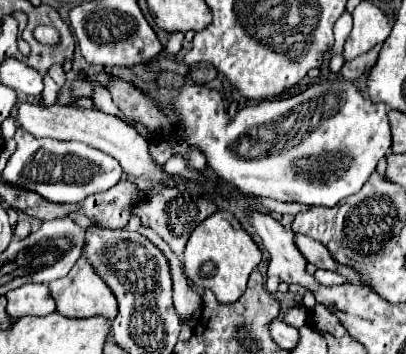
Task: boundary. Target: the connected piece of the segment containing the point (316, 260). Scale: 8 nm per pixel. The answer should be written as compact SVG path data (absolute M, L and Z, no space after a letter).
M297 235L297 237L295 237L295 243L297 243L299 251L303 253L303 257L305 257L309 263L313 263L317 269L329 269L329 271L339 273L341 277L345 277L345 279L351 281L351 283L363 283L361 277L357 277L357 273L353 273L353 269L343 269L343 265L337 265L337 261L333 261L333 257L331 257L331 253L325 249L325 245L317 243L315 239Z

